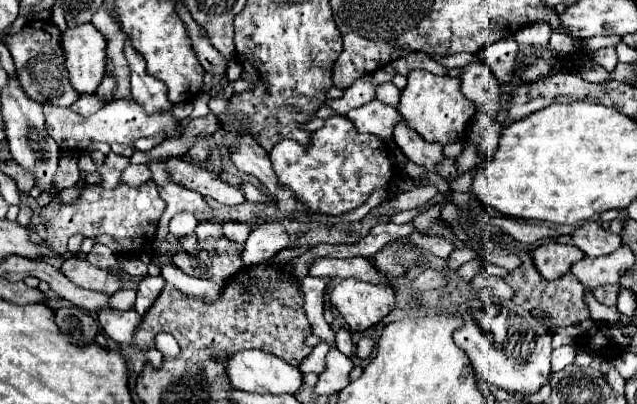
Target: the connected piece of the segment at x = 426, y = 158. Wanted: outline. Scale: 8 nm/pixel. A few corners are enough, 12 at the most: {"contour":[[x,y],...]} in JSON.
{"contour":[[397,123],[393,139],[407,159],[433,171],[443,159],[439,143]]}

